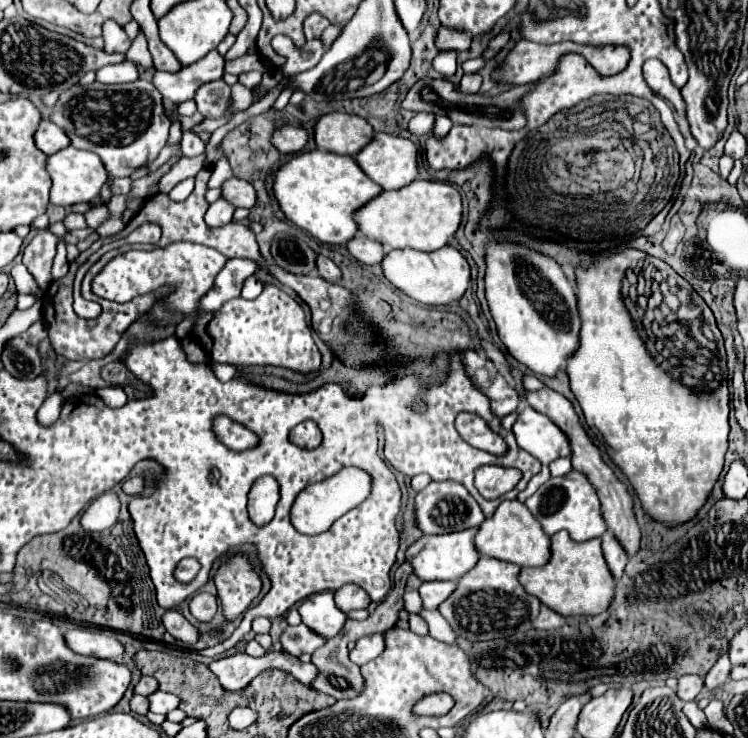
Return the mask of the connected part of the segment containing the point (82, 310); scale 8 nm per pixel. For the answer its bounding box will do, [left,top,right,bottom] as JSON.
[74,279,102,319]

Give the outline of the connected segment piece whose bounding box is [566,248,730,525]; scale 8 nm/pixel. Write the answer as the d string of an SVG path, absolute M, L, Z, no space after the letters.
M629 248L608 256L600 255L588 267L576 267L576 295L582 327L578 351L572 353L572 357L566 361L566 367L570 389L584 411L586 423L594 425L604 443L616 451L612 453L612 461L632 483L644 511L660 523L676 525L696 515L722 473L730 431L728 385L720 385L716 393L692 393L692 389L684 389L684 385L672 381L672 377L668 377L668 373L664 373L656 361L652 361L648 349L644 349L644 341L636 337L632 317L628 309L624 309L624 301L620 297L620 285L626 269L636 265L640 259L648 263L658 261L658 258L644 251Z

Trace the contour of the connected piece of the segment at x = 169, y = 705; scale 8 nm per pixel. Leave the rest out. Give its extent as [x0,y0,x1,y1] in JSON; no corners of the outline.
[150,691,180,713]

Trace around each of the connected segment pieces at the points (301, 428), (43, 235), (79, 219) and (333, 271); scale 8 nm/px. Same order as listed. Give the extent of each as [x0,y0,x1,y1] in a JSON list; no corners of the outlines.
[[290,421,322,449],[22,231,58,289],[64,213,88,231],[316,255,342,281]]

